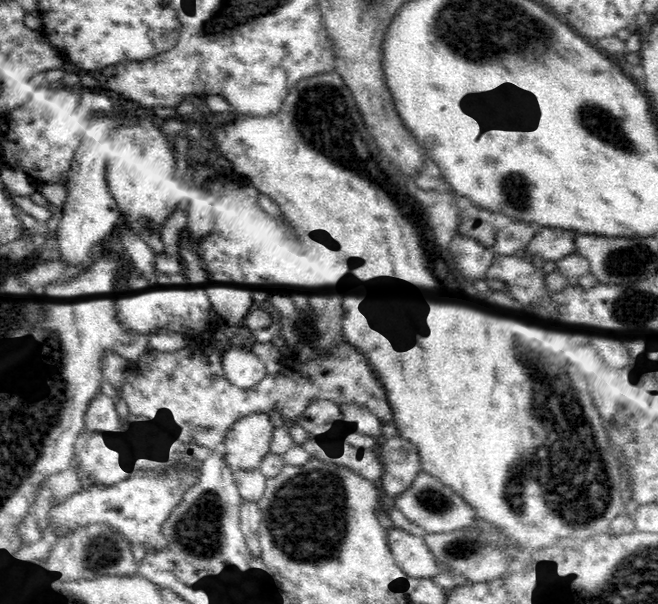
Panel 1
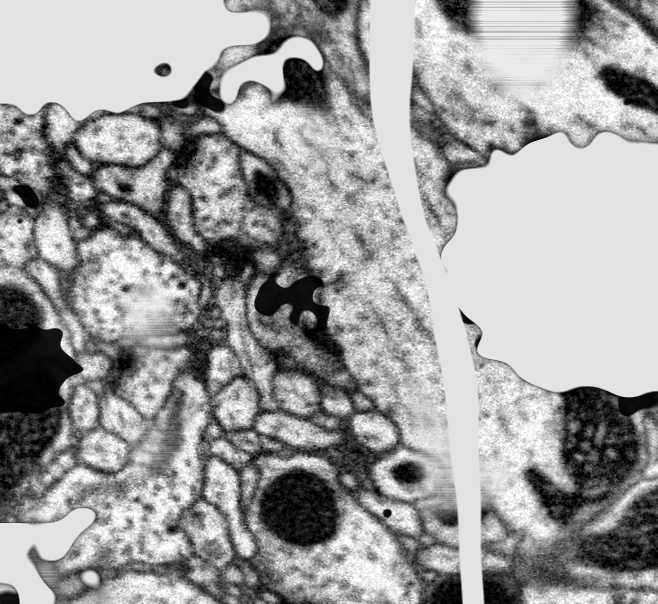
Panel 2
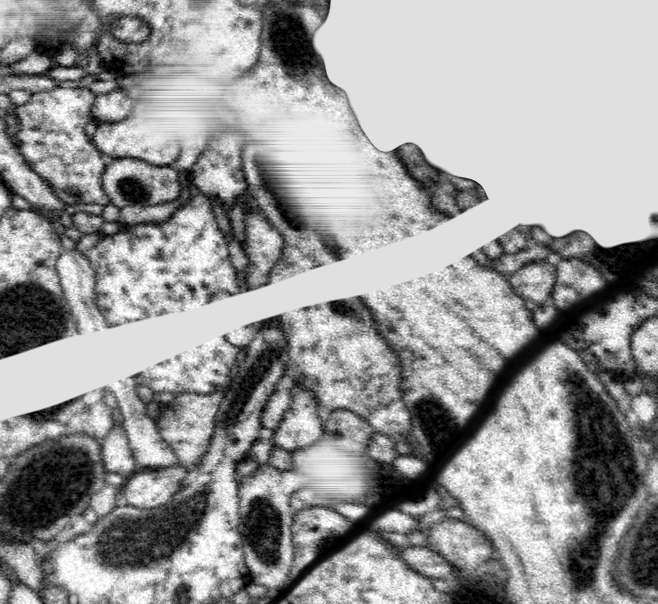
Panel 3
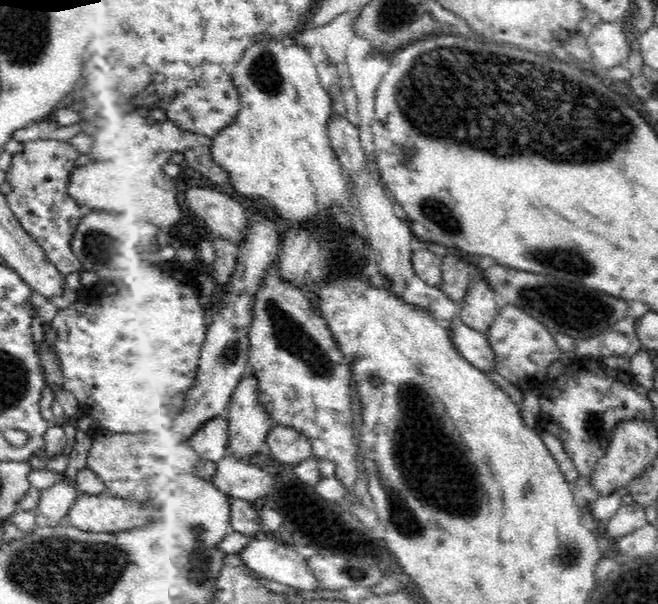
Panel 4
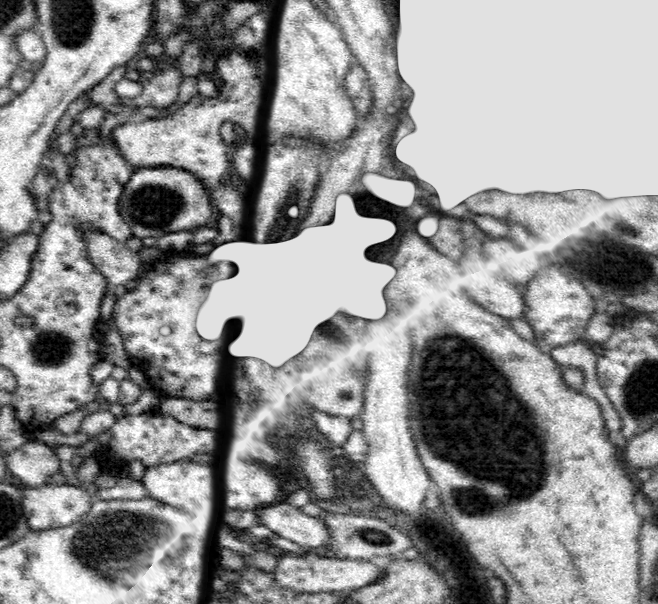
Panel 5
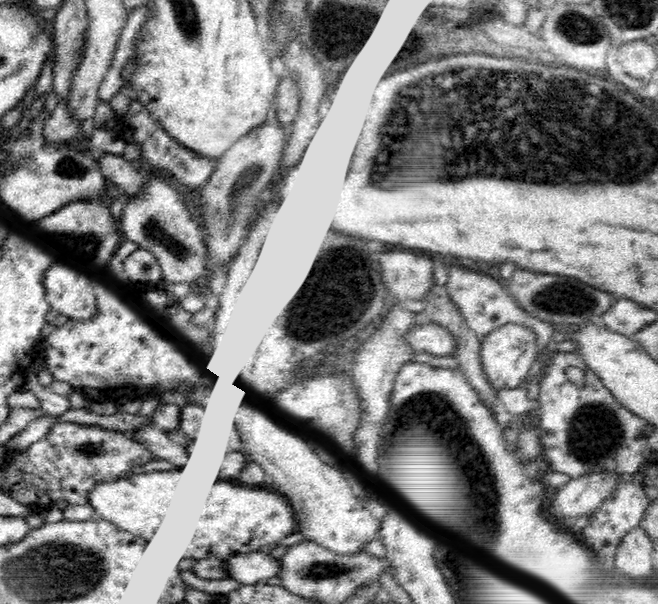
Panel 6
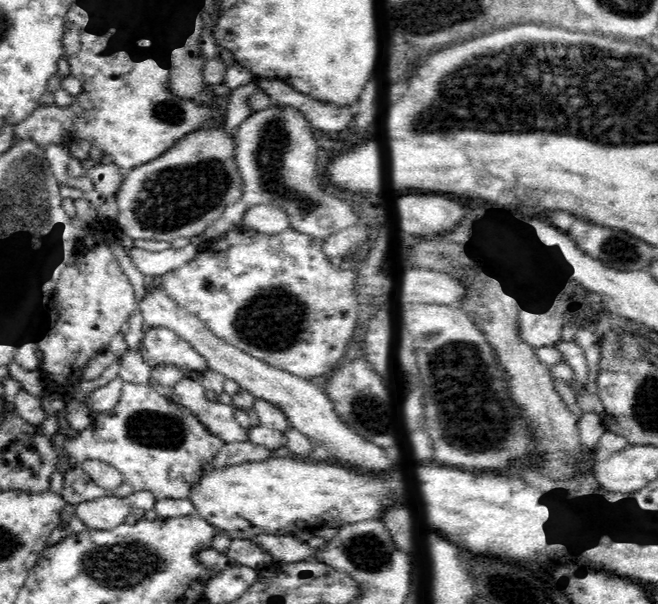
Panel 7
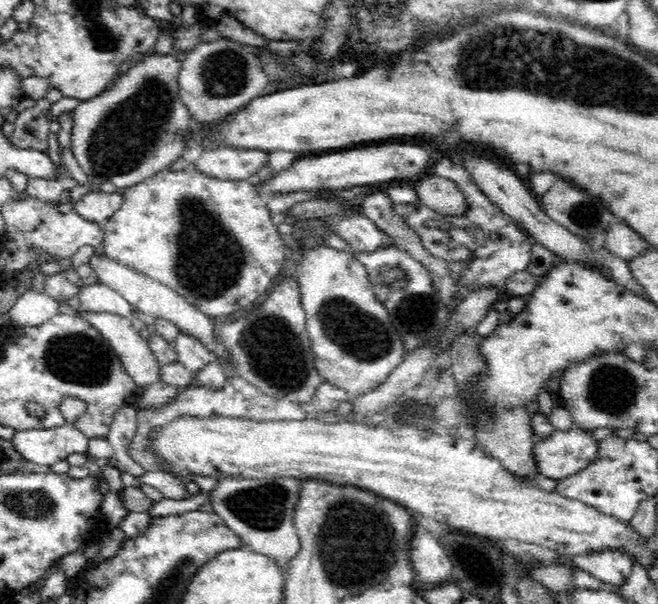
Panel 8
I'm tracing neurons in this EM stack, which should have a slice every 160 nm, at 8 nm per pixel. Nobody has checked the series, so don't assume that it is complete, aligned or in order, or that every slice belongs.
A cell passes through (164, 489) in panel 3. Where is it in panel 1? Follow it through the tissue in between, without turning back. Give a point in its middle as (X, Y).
(107, 459)

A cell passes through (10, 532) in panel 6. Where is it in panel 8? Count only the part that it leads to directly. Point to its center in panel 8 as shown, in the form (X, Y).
(43, 447)

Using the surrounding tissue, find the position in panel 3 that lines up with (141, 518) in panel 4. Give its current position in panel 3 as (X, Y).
(202, 481)

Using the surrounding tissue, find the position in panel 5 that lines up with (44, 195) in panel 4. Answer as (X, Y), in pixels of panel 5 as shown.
(96, 165)

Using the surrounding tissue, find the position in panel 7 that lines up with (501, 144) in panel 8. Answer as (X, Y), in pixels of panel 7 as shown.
(534, 177)

